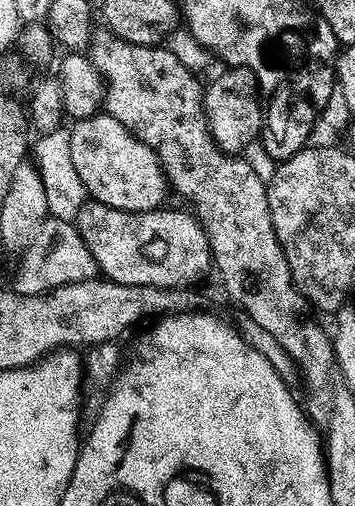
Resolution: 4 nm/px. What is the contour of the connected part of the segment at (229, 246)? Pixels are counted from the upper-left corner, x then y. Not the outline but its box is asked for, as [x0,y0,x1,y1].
[86,27,334,423]

